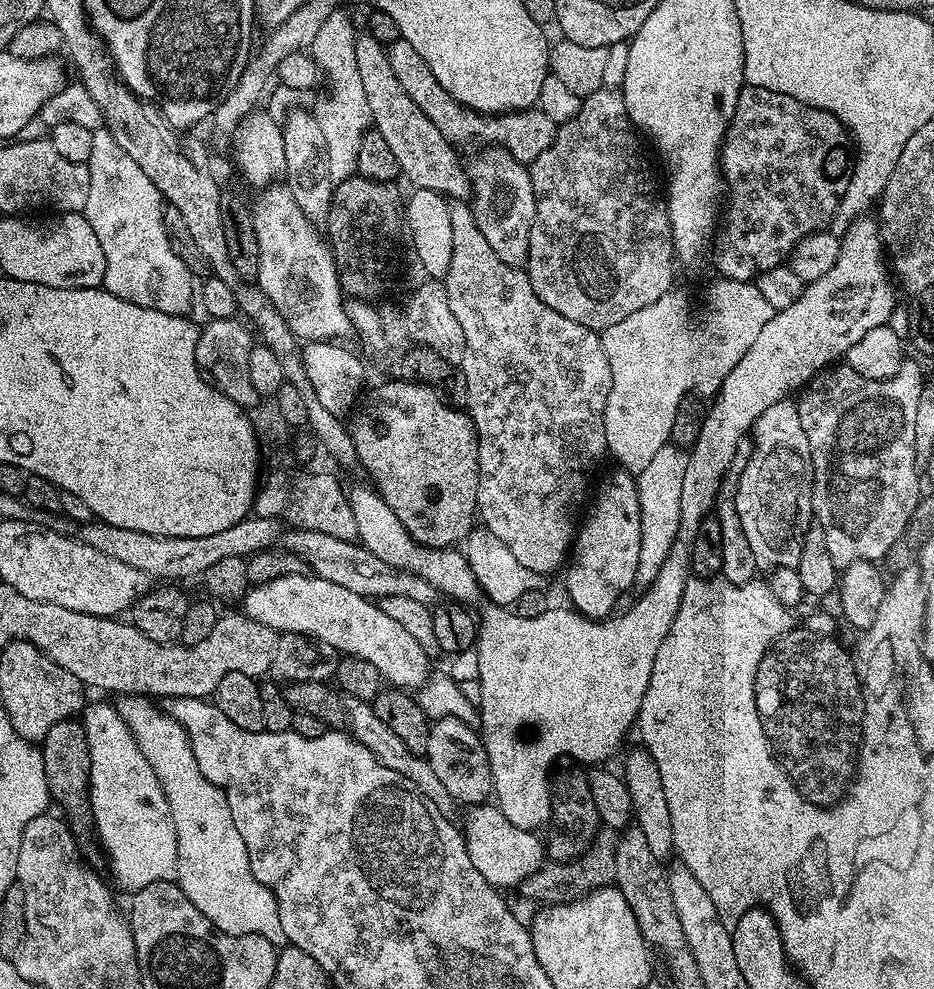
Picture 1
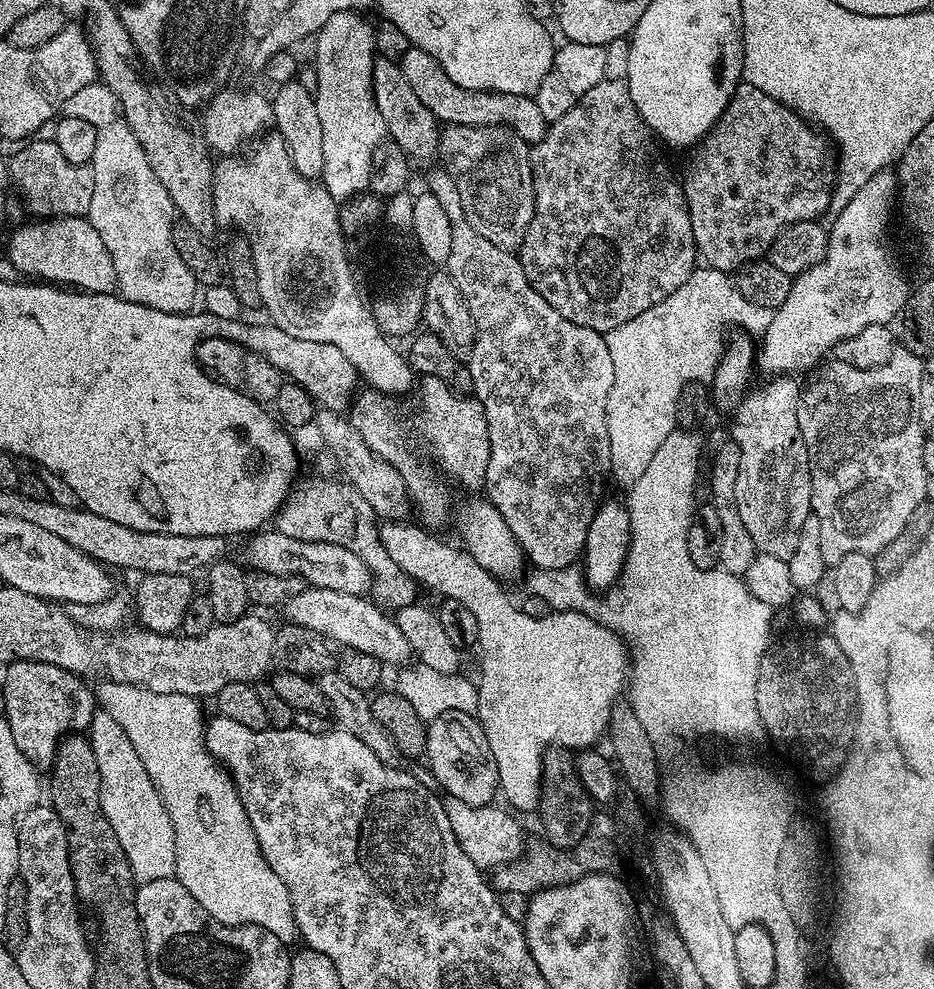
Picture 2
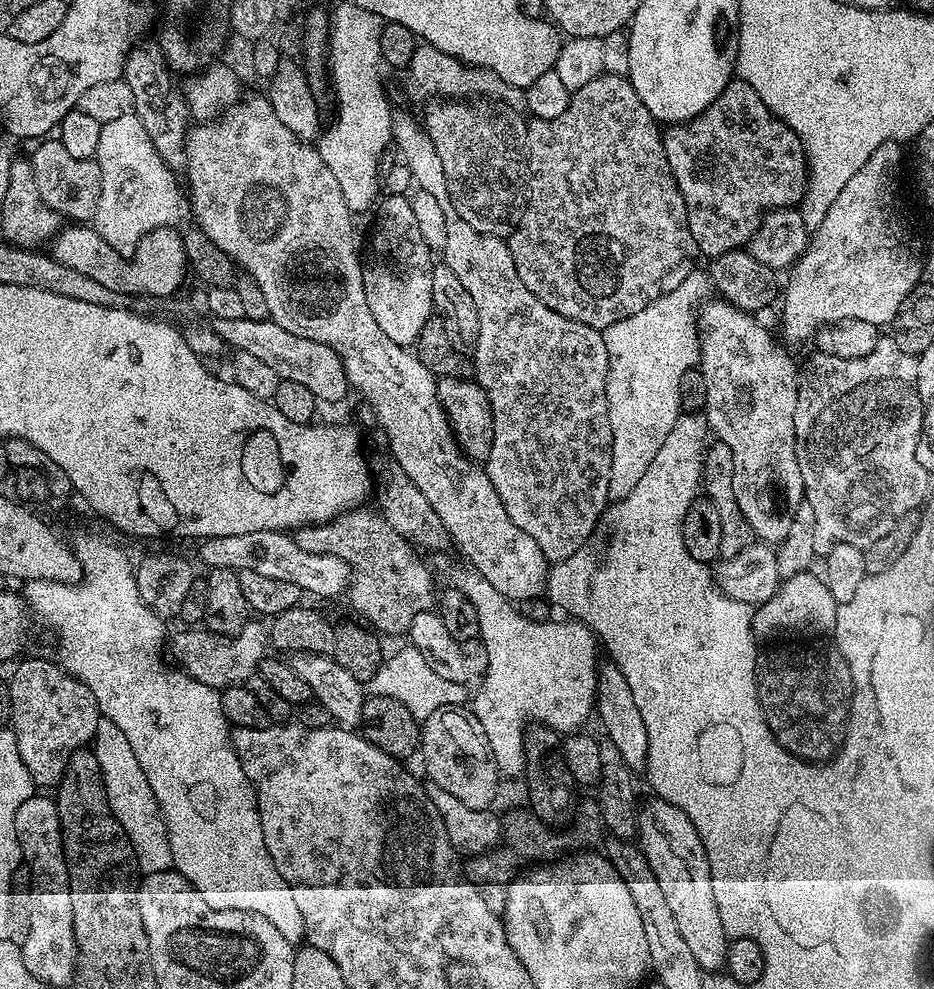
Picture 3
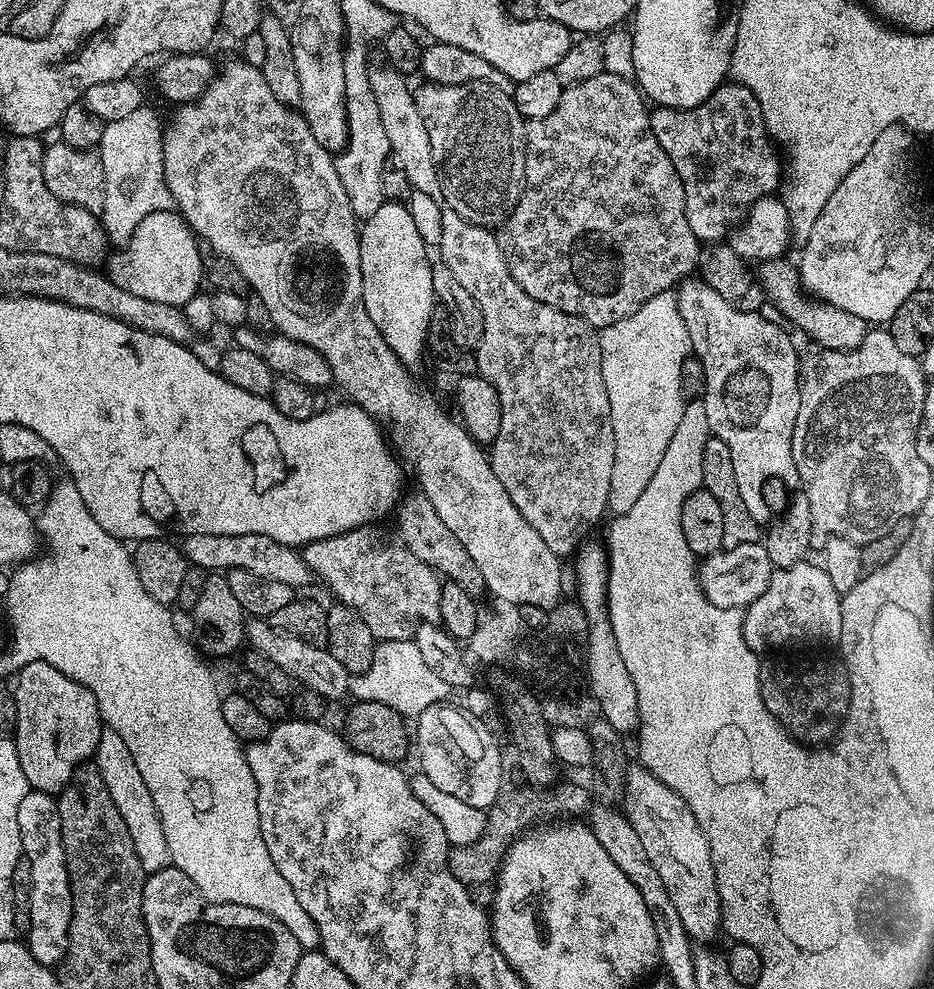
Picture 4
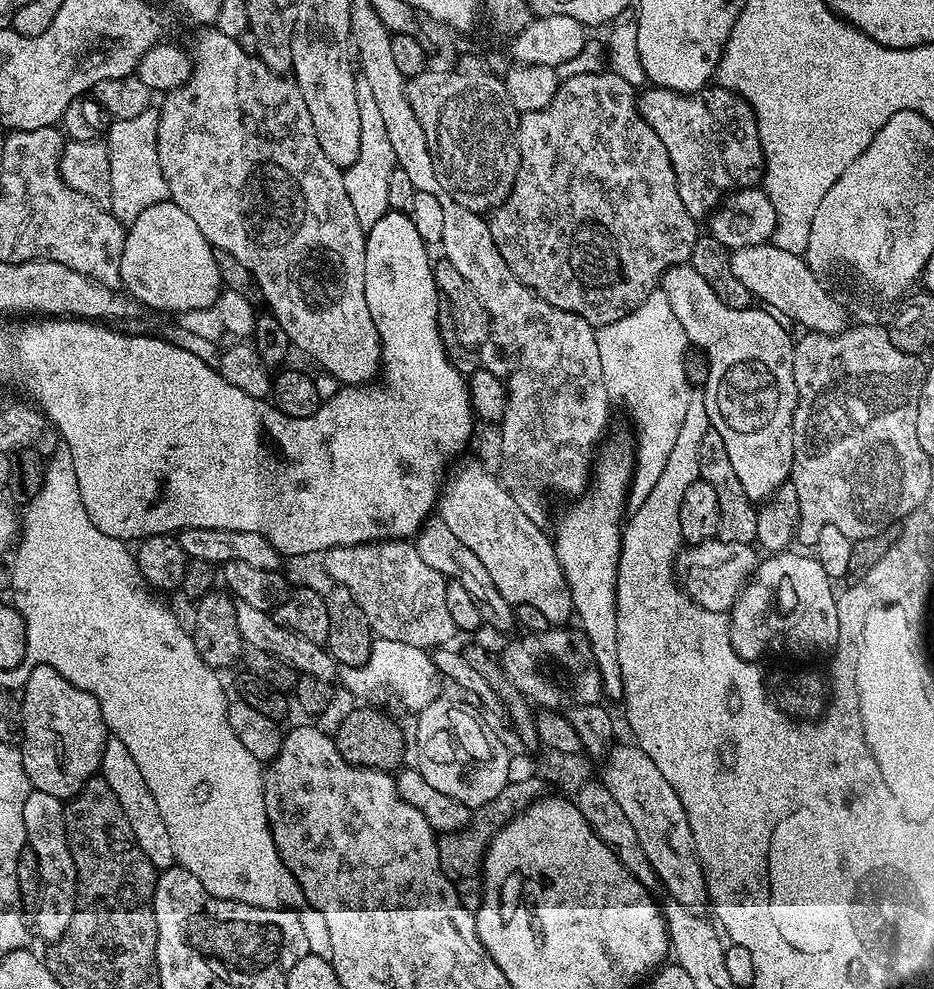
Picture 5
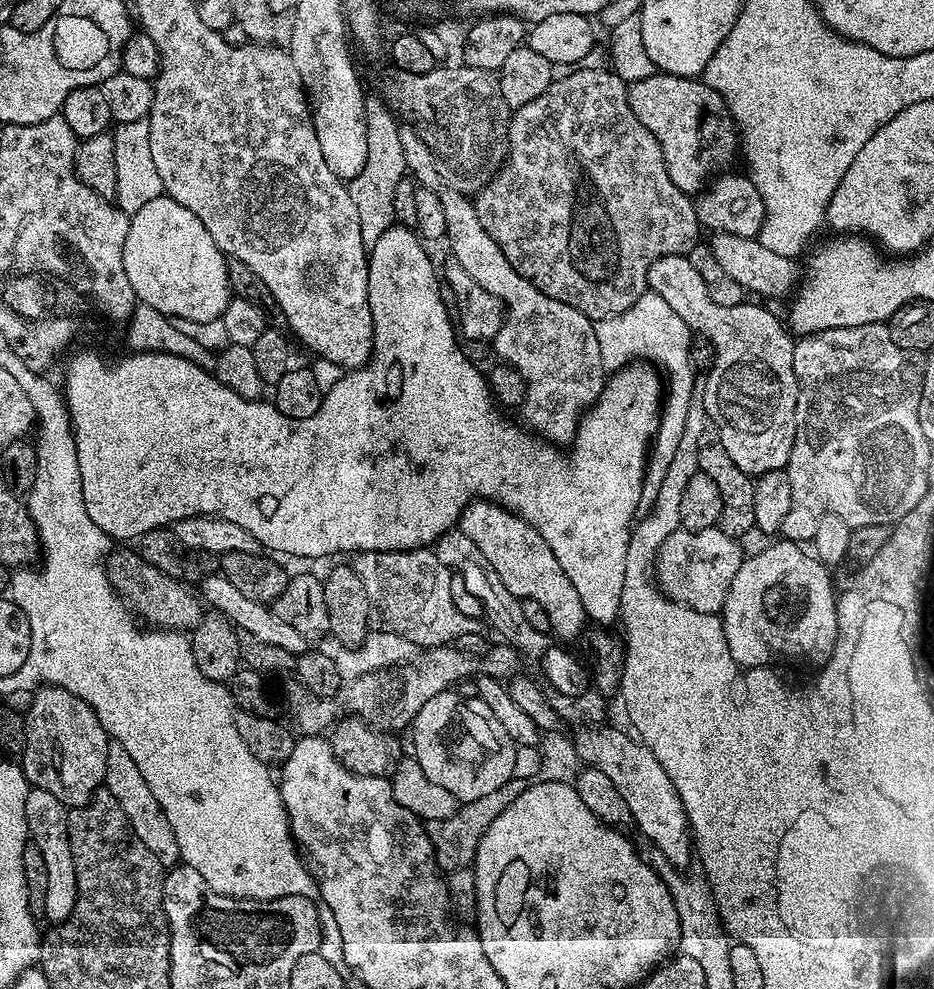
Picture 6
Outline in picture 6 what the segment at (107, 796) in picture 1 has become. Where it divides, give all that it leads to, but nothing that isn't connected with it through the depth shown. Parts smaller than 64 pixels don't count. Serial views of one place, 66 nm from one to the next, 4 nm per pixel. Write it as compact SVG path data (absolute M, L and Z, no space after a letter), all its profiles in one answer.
M115 742L109 743L108 757L106 758L106 774L104 775L103 787L118 798L118 806L122 806L126 818L130 818L132 832L158 858L158 862L165 866L175 866L181 863L180 851L178 850L178 838L174 838L174 830L170 830L170 822L166 822L166 814L162 814L162 806L158 806L158 798L150 794L150 786L146 786L146 778L138 771L138 765L130 753Z

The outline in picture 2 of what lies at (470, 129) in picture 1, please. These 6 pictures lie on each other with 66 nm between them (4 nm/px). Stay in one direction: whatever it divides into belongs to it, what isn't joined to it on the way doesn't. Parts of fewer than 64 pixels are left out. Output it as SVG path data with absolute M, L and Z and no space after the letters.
M409 47L406 54L398 61L402 74L406 74L406 82L410 82L414 94L422 101L426 110L433 112L437 121L444 124L465 124L466 126L486 126L487 124L501 124L519 134L524 143L531 146L548 131L549 121L542 118L535 99L532 96L518 94L501 94L500 92L471 92L454 82L438 66L438 62L426 50Z

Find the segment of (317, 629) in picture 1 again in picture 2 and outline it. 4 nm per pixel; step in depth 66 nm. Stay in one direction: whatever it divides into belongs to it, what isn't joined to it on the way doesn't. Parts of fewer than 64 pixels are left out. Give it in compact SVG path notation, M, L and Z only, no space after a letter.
M305 586L301 592L292 593L284 601L282 611L283 619L287 623L306 626L306 630L322 634L333 645L344 644L340 646L362 654L370 654L385 666L403 665L413 655L412 648L406 642L406 634L402 634L395 619L385 609L364 596L346 594L342 590Z

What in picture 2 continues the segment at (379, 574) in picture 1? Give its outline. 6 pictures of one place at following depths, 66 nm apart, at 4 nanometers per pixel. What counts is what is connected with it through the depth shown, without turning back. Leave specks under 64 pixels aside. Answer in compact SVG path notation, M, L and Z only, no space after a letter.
M257 530L244 542L238 560L245 569L253 572L297 576L313 588L342 590L355 596L364 596L371 589L371 570L362 558L358 558L358 554L354 554L354 550L346 550L346 546L334 546L330 542L302 542L299 538L289 538L275 530Z

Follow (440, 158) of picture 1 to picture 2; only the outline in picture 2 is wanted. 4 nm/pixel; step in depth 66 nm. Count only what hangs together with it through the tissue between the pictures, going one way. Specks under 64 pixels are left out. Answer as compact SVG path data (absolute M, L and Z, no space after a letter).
M377 58L372 61L372 89L378 114L382 114L385 133L408 156L409 161L428 160L437 155L440 146L438 121L433 112L422 106L418 94L414 94L406 74L402 74L395 60Z

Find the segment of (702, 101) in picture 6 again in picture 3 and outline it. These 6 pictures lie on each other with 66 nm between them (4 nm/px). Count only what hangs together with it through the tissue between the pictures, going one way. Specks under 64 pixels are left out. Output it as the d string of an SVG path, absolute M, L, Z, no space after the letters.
M733 78L702 114L683 124L665 127L662 139L666 162L670 162L682 202L686 202L690 234L701 257L713 258L727 251L743 249L763 222L764 213L773 208L796 208L808 191L808 159L804 157L804 143L786 122L773 116L766 102L758 98L754 86L745 80Z

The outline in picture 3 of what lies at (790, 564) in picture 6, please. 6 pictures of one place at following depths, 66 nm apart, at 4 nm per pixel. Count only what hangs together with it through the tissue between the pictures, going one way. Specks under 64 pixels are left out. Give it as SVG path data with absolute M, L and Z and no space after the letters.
M815 571L799 572L793 576L781 579L776 593L765 604L759 605L752 614L752 630L757 637L784 636L789 632L792 636L820 636L823 632L831 633L836 626L836 599L830 594L827 584Z

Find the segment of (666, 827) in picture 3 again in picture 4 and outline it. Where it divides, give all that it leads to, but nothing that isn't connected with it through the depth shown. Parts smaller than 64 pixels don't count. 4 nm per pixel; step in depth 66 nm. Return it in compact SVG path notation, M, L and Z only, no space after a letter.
M648 780L648 796L622 796L622 811L627 816L630 826L638 834L642 846L646 849L646 858L650 858L650 866L654 866L658 878L662 878L662 886L666 886L666 894L670 894L670 902L674 902L674 910L678 910L678 918L682 918L682 926L686 934L693 940L712 940L716 931L721 931L720 899L716 889L714 878L714 866L710 862L710 846L708 839L702 834L694 814L690 814L690 806L682 802L670 786L663 784L660 788L654 788Z

